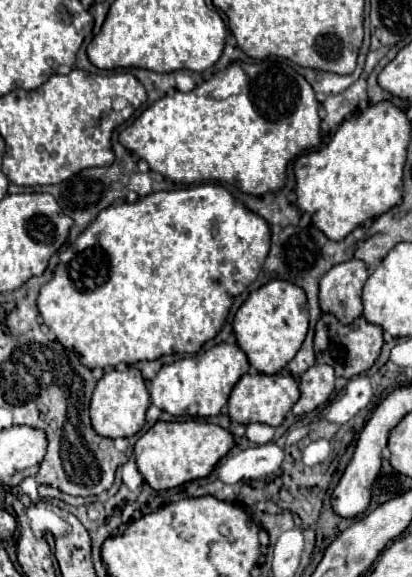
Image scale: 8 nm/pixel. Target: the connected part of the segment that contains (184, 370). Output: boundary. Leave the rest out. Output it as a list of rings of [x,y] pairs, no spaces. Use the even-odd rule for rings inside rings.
[[[217,343],[199,355],[179,359],[171,365],[163,365],[149,387],[151,403],[175,417],[213,417],[225,411],[233,385],[245,373],[249,373],[249,361],[239,345]]]

